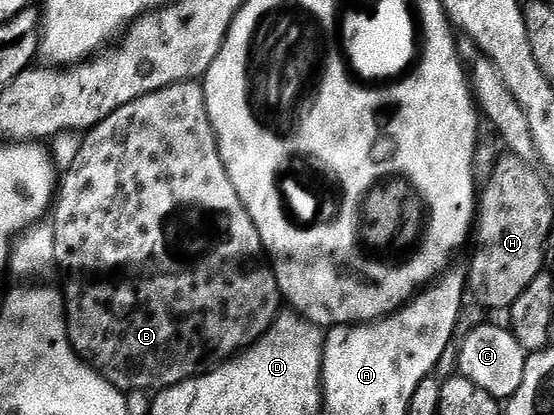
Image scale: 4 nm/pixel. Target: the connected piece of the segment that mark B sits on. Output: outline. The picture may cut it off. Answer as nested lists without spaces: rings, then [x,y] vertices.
[[[183,81],[150,95],[142,95],[142,99],[126,103],[126,107],[118,107],[114,115],[87,130],[83,137],[84,142],[81,143],[68,174],[65,177],[63,174],[59,182],[50,225],[50,232],[54,235],[56,263],[62,270],[68,338],[77,357],[91,365],[113,387],[132,394],[144,393],[147,389],[172,389],[175,385],[181,385],[184,381],[191,381],[215,369],[217,365],[243,353],[245,349],[251,349],[275,323],[282,309],[282,298],[262,239],[246,207],[238,199],[238,191],[234,191],[234,183],[230,183],[230,175],[220,158],[220,148],[216,142],[216,132],[210,123],[203,84],[200,81]]]

